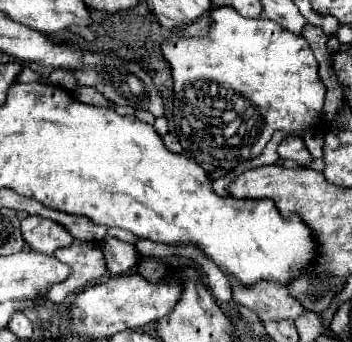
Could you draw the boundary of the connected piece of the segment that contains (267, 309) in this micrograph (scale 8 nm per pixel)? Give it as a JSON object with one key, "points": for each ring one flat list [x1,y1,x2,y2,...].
{"points":[[229,277,233,299,261,315,261,321,295,319,305,313,301,303,291,299,287,289,279,283,255,283,253,287,241,287,233,277]]}

